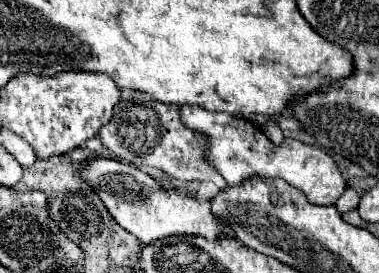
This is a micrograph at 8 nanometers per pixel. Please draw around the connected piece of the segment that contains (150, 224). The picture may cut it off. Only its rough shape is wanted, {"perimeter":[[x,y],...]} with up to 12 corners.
{"perimeter":[[88,159],[116,223],[146,245],[172,235],[210,241],[228,225],[134,165]]}

